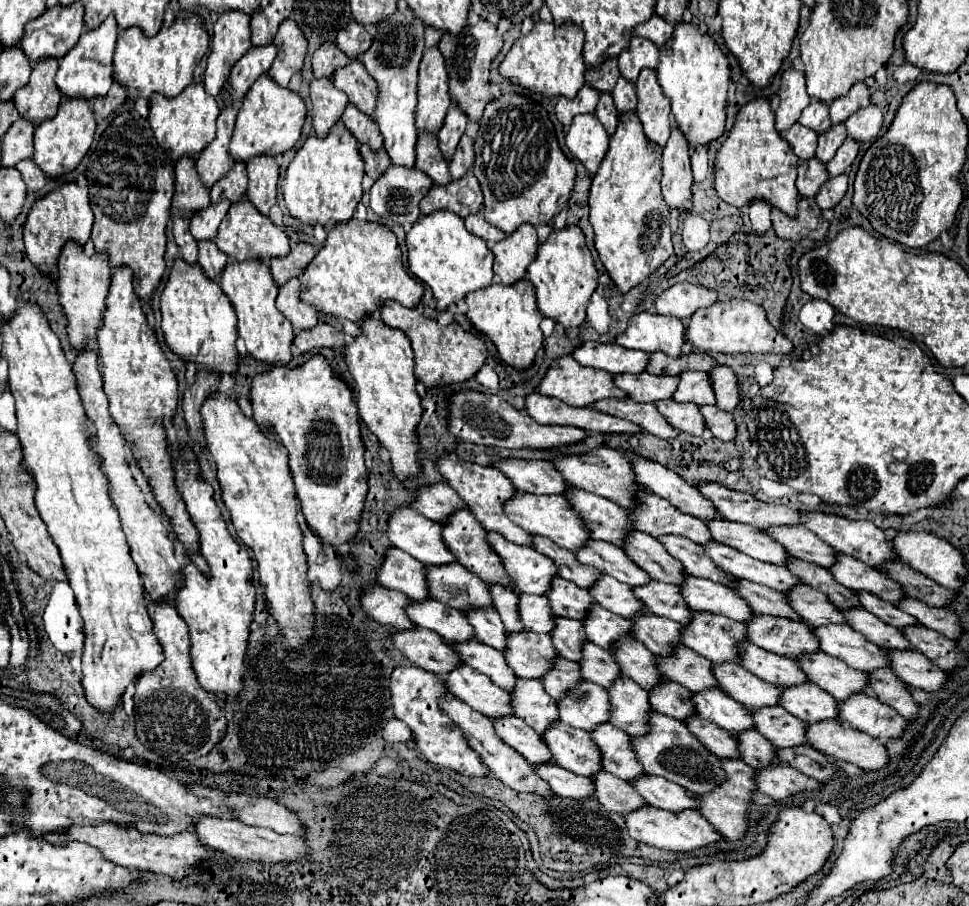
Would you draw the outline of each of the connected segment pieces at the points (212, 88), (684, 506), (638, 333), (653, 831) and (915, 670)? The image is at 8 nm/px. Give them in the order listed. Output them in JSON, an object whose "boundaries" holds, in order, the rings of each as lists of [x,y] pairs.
{"boundaries":[[[[228,11],[214,25],[212,49],[204,71],[204,89],[216,97],[226,85],[234,63],[250,49],[250,17]]],[[[624,453],[624,455],[634,465],[638,483],[644,485],[650,493],[656,493],[656,495],[668,499],[680,511],[690,513],[694,517],[700,517],[702,521],[724,519],[724,517],[720,517],[720,513],[716,513],[716,507],[712,505],[712,501],[708,501],[704,495],[700,495],[694,485],[686,483],[674,471],[666,469],[660,463],[646,461],[646,459],[632,455],[632,453]]],[[[638,313],[628,321],[628,329],[618,337],[618,341],[626,349],[640,349],[646,353],[662,351],[670,357],[680,357],[682,347],[686,345],[686,325],[684,321],[676,317],[664,317],[664,315],[654,315],[654,313]]],[[[646,807],[646,809],[638,809],[638,811],[628,813],[626,815],[626,827],[628,827],[628,833],[636,841],[652,845],[652,847],[658,847],[658,849],[674,851],[674,853],[690,853],[690,851],[714,845],[714,843],[718,843],[718,841],[724,839],[698,811],[668,813],[664,809]]],[[[888,651],[892,671],[910,687],[924,689],[928,693],[940,691],[948,681],[948,671],[932,665],[920,651]]]]}

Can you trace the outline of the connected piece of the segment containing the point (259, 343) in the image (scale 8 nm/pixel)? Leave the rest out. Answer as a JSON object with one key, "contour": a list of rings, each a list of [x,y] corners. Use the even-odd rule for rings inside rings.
{"contour":[[[232,261],[226,265],[222,277],[220,277],[222,291],[232,301],[232,307],[238,315],[238,335],[246,343],[246,351],[250,357],[264,361],[268,365],[288,365],[292,361],[292,341],[294,331],[292,323],[286,321],[286,317],[276,309],[276,293],[278,287],[270,275],[268,265],[260,261]]]}

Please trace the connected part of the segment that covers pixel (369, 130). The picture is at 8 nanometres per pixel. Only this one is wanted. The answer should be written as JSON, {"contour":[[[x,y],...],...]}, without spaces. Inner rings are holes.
{"contour":[[[348,105],[344,115],[342,115],[342,123],[346,125],[346,129],[352,133],[352,137],[360,143],[360,145],[368,145],[370,151],[378,151],[382,147],[382,135],[378,131],[376,121],[368,115],[364,115],[362,111],[358,111],[354,105]]]}

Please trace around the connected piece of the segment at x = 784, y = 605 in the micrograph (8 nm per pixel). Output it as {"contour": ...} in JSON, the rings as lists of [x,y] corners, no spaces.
{"contour":[[[740,579],[738,593],[748,601],[748,605],[758,615],[774,615],[774,617],[786,617],[790,621],[800,621],[800,617],[792,613],[792,607],[788,605],[788,601],[784,601],[784,593],[780,591]]]}

